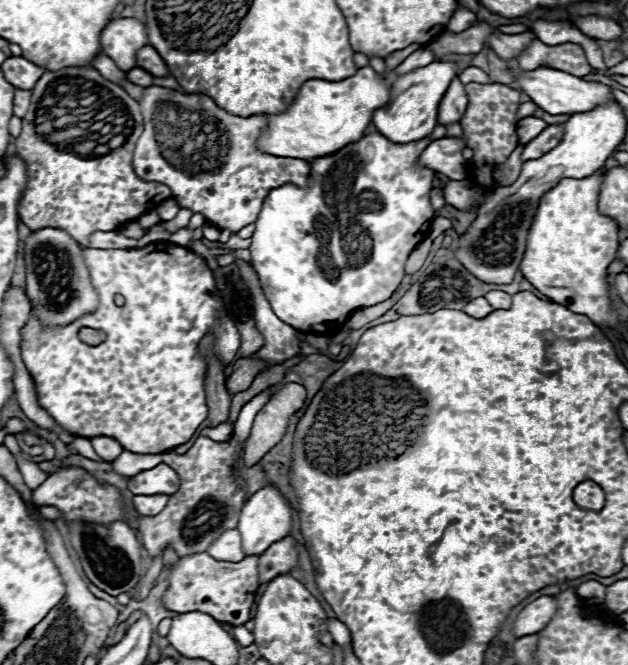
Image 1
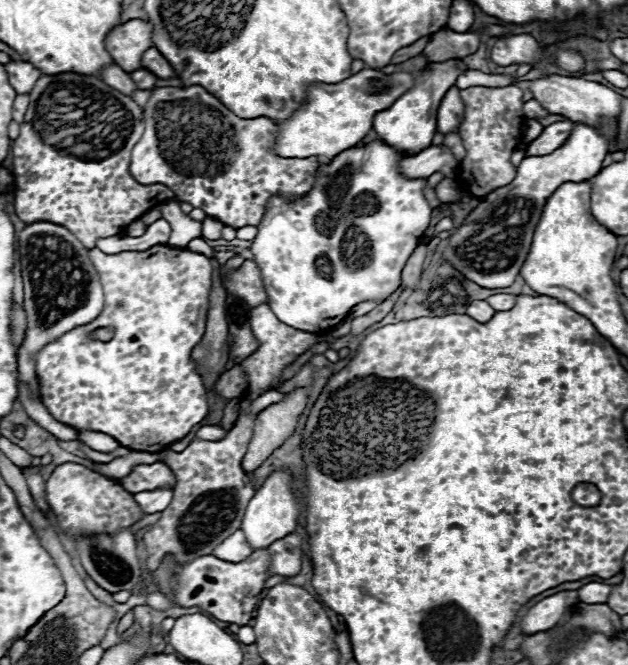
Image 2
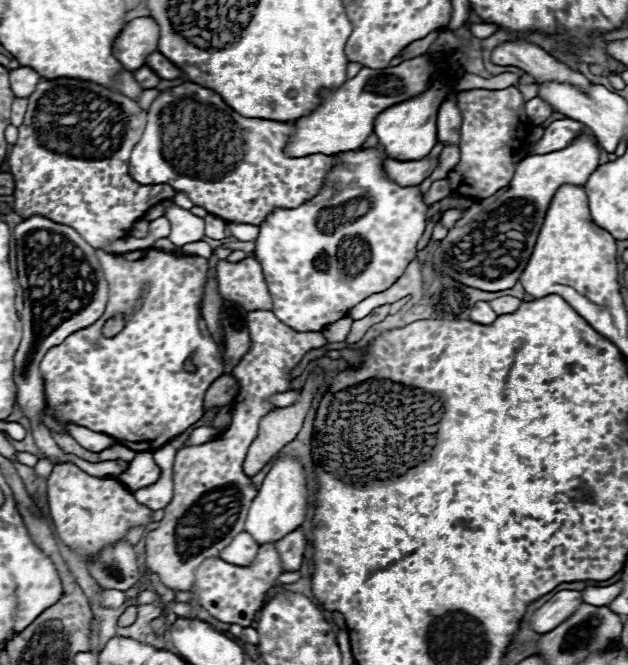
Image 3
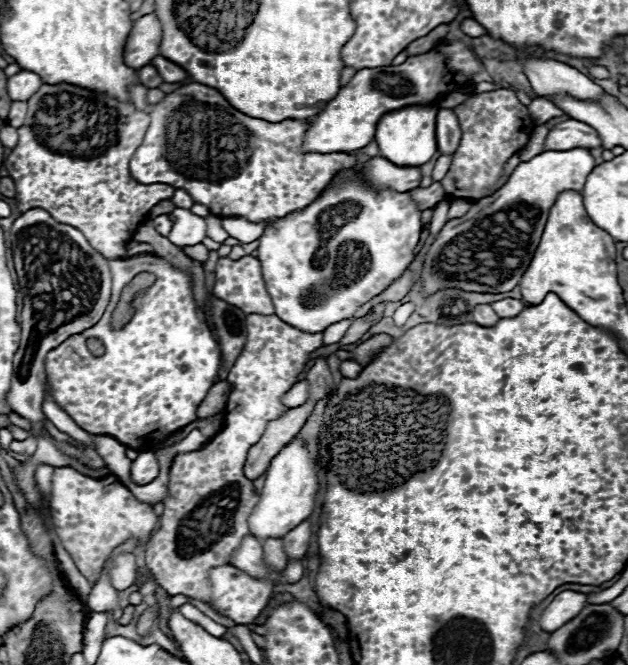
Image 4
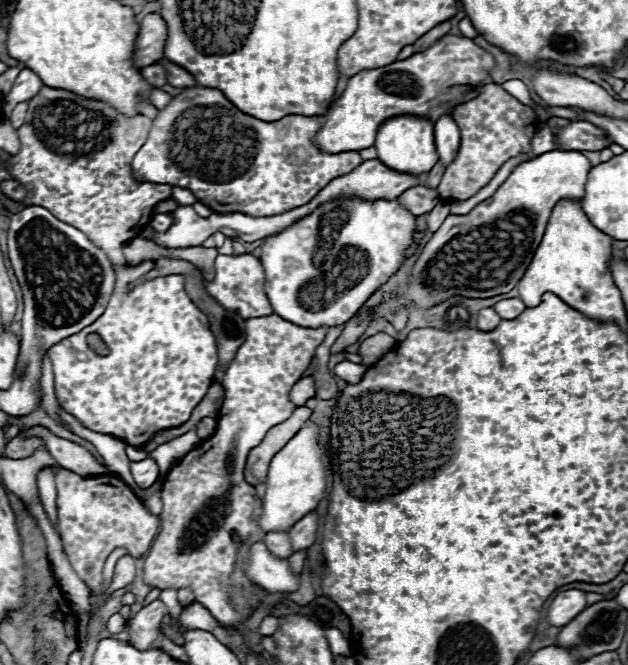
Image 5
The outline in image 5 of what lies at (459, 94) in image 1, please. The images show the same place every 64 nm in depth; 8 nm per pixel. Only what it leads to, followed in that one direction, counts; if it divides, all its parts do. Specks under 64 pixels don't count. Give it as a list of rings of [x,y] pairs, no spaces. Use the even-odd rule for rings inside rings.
[[[442,116],[434,124],[434,138],[436,138],[436,150],[440,156],[440,162],[446,168],[458,156],[458,150],[460,150],[460,130],[456,122],[450,116]]]

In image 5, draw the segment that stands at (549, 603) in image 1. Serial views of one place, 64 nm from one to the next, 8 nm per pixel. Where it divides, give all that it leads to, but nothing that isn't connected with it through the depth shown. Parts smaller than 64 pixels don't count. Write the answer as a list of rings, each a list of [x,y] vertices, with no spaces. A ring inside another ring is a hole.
[[[566,590],[558,594],[548,610],[548,622],[552,626],[564,626],[570,618],[576,618],[586,608],[586,592]]]

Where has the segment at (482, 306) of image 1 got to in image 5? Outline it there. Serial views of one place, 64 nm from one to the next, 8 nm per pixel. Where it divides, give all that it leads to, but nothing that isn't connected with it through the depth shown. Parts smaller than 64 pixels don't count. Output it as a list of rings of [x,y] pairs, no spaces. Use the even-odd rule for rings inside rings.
[[[484,308],[478,314],[478,330],[494,330],[502,318],[494,312],[494,308]]]

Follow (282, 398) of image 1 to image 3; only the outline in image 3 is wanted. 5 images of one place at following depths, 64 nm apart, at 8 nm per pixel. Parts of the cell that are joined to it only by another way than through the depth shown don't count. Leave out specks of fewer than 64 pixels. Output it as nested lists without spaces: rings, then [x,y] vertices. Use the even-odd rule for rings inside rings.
[[[318,384],[304,386],[300,400],[294,406],[276,408],[274,412],[262,418],[258,438],[252,442],[244,462],[246,476],[250,478],[256,476],[288,442],[296,438],[316,392],[318,392]]]

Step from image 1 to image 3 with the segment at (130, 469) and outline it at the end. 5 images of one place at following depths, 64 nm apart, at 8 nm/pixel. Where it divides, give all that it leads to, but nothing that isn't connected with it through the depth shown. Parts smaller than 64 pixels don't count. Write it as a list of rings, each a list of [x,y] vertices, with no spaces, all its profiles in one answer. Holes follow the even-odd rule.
[[[34,214],[16,224],[12,232],[16,240],[16,262],[18,262],[18,280],[24,288],[24,310],[20,314],[20,322],[24,328],[20,348],[14,356],[14,384],[16,384],[16,404],[24,412],[24,416],[32,424],[32,436],[36,446],[44,454],[44,458],[56,464],[76,464],[90,476],[118,476],[122,474],[116,462],[86,462],[78,456],[70,456],[58,448],[54,438],[50,436],[50,428],[44,426],[40,414],[46,406],[44,400],[44,378],[40,372],[40,362],[52,346],[62,344],[70,334],[94,324],[106,308],[108,302],[108,282],[102,274],[102,266],[98,262],[96,250],[84,242],[84,238],[70,226],[62,226],[50,222],[50,218],[42,218]]]

